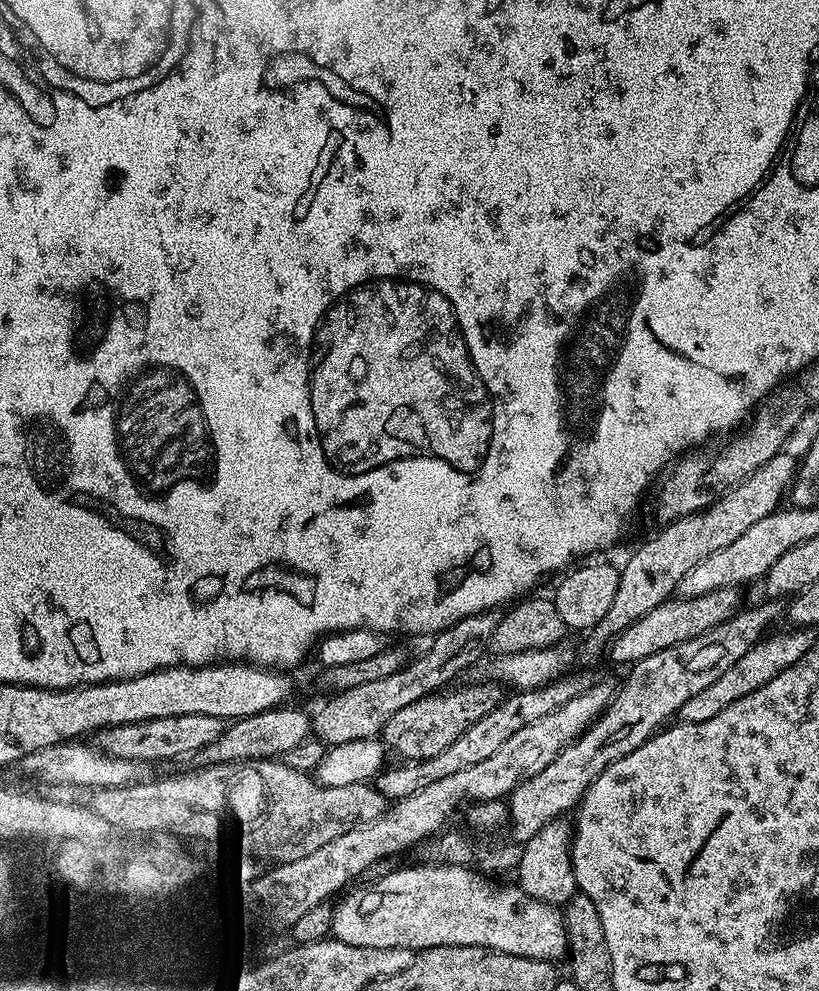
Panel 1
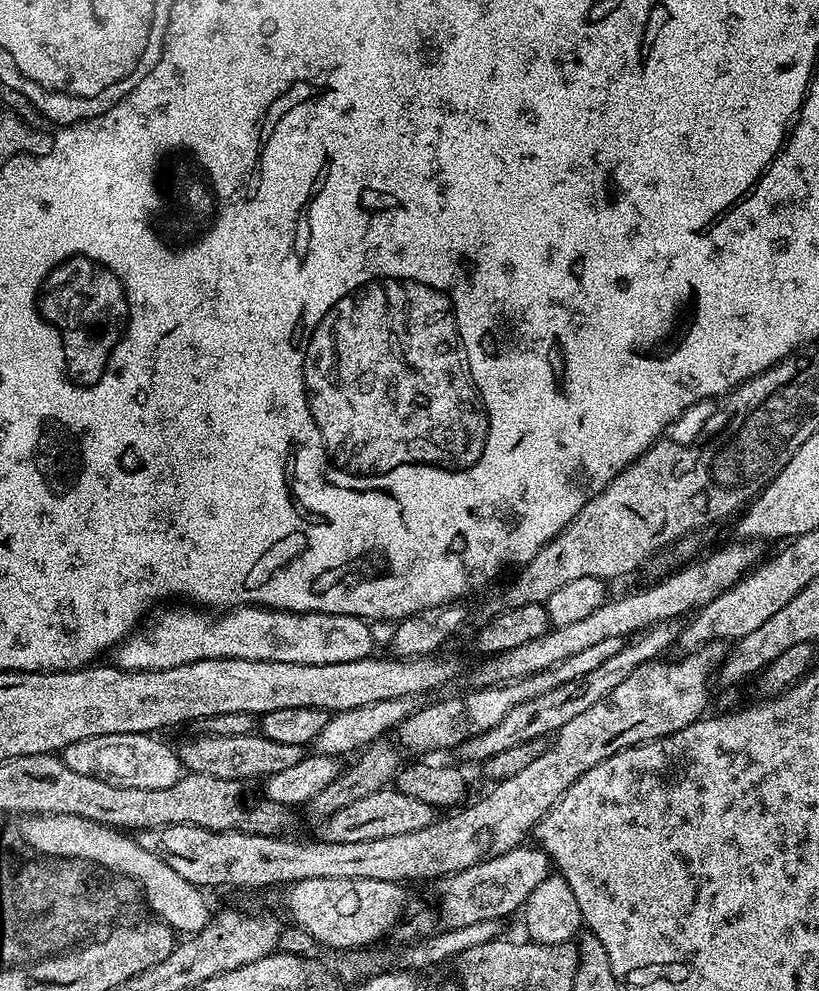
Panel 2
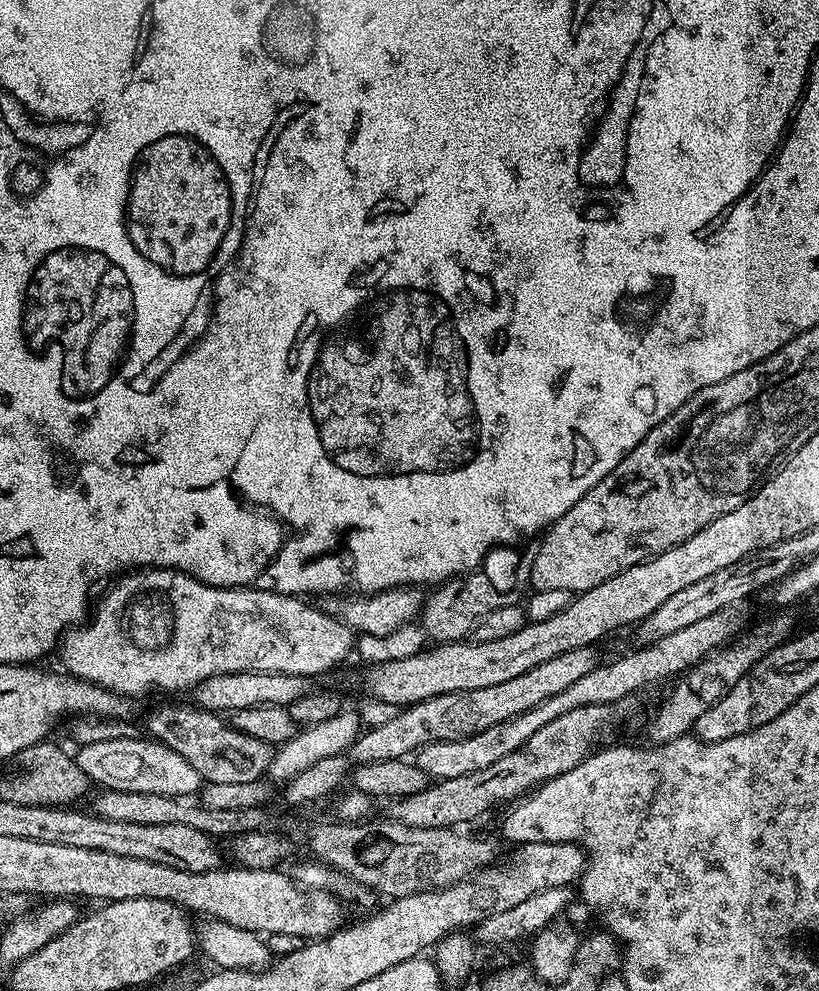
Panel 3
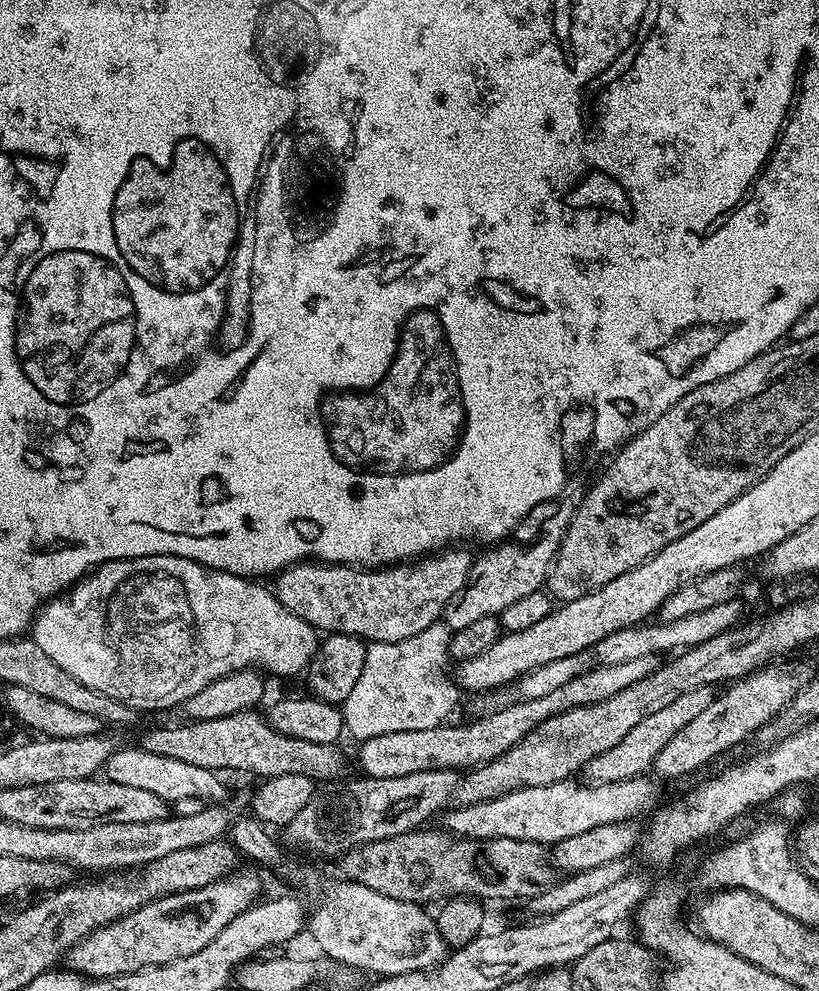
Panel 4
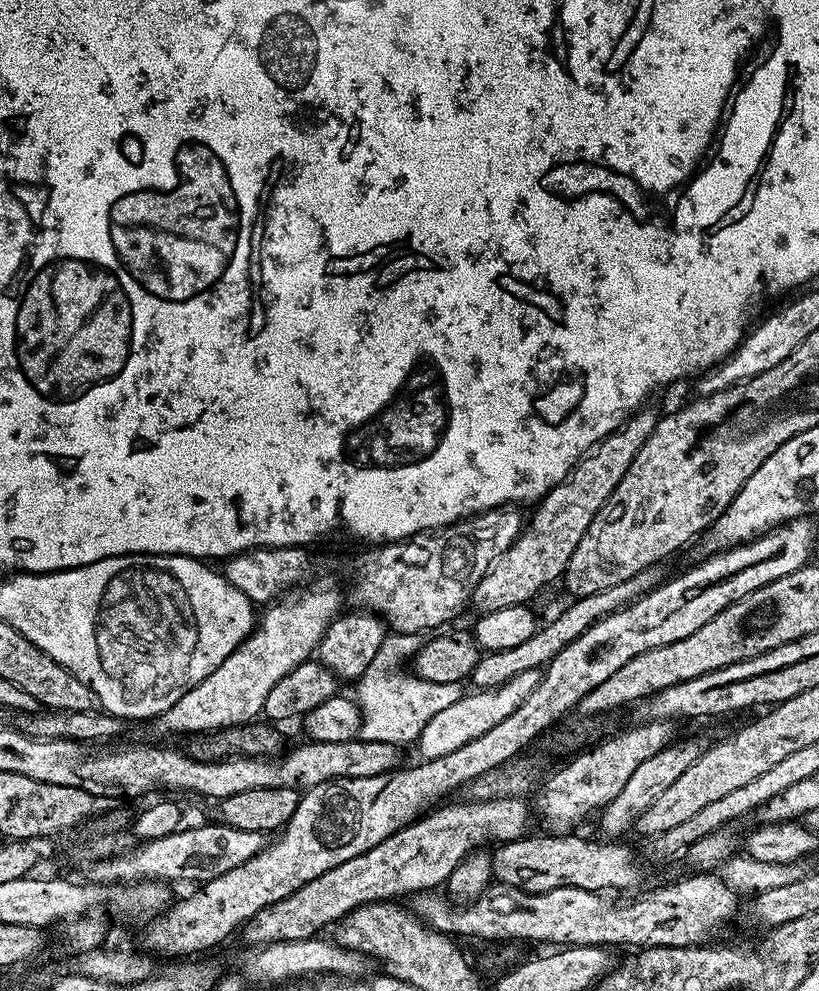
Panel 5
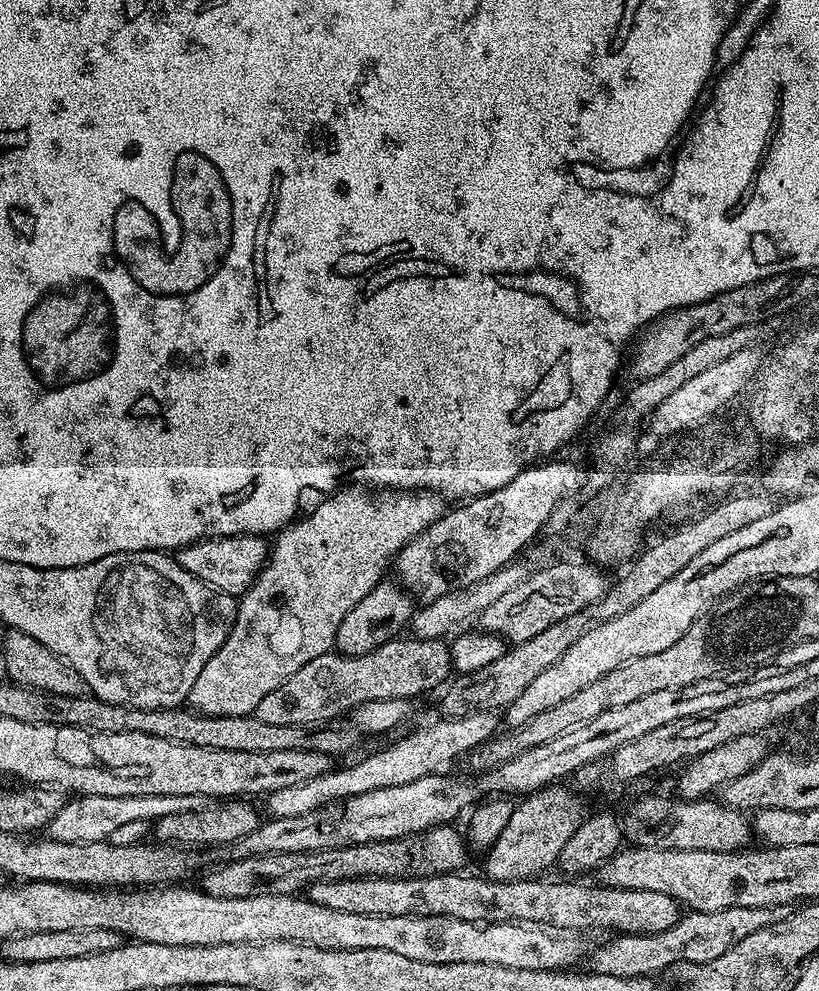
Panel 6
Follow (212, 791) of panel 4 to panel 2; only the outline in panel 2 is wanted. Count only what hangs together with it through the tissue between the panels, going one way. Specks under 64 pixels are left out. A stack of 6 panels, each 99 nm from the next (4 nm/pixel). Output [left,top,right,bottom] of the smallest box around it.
[60,733,184,789]

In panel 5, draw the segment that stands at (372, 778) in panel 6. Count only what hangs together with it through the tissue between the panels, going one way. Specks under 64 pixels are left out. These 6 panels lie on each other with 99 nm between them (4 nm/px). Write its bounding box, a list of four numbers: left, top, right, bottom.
[419,668,541,761]

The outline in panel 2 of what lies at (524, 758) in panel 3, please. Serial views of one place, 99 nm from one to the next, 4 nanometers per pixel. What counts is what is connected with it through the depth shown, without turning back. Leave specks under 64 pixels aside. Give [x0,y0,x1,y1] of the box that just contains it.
[323,786,438,842]

